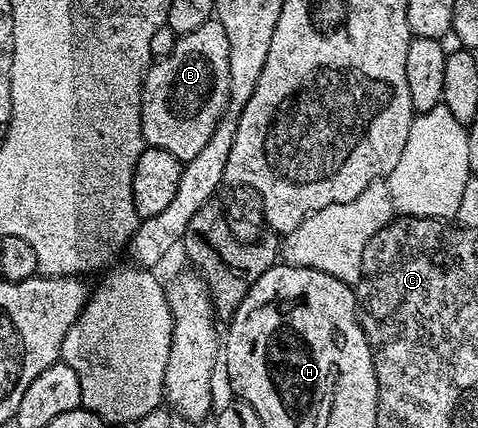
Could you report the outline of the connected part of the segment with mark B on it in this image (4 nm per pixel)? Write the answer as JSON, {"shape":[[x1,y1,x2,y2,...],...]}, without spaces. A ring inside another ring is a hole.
{"shape":[[211,20,207,24,199,24,199,28,195,28,195,32,187,32,186,34,180,35,177,43,171,48,171,52,158,57,156,61,146,69,145,78,141,81,141,131,145,137,145,144,146,146,163,148,163,152,171,152,171,156,175,156,182,164,195,160,195,156,199,156,199,152,203,152,203,147,207,144,207,140,211,140,211,132,215,132,215,128,219,124,219,120,222,114,225,113,225,108,228,105,229,49,227,48,227,32,223,32,223,24,221,22]]}

